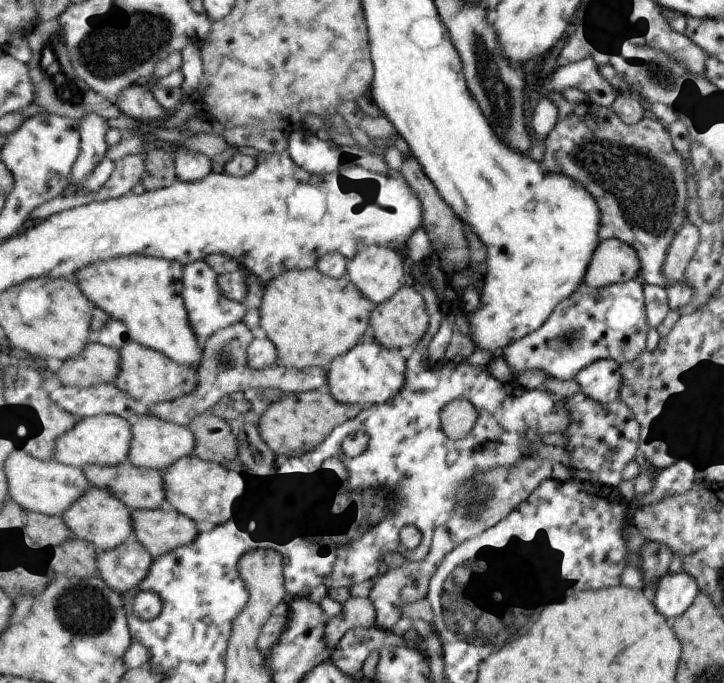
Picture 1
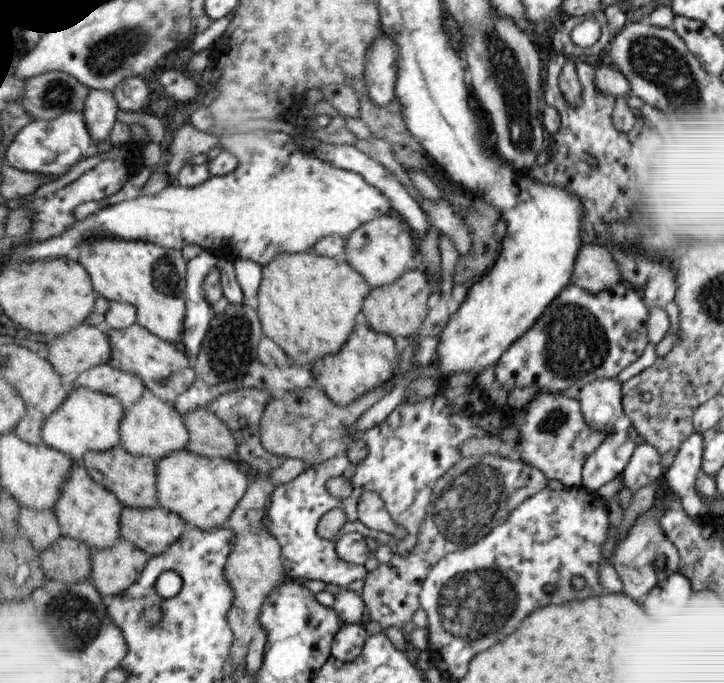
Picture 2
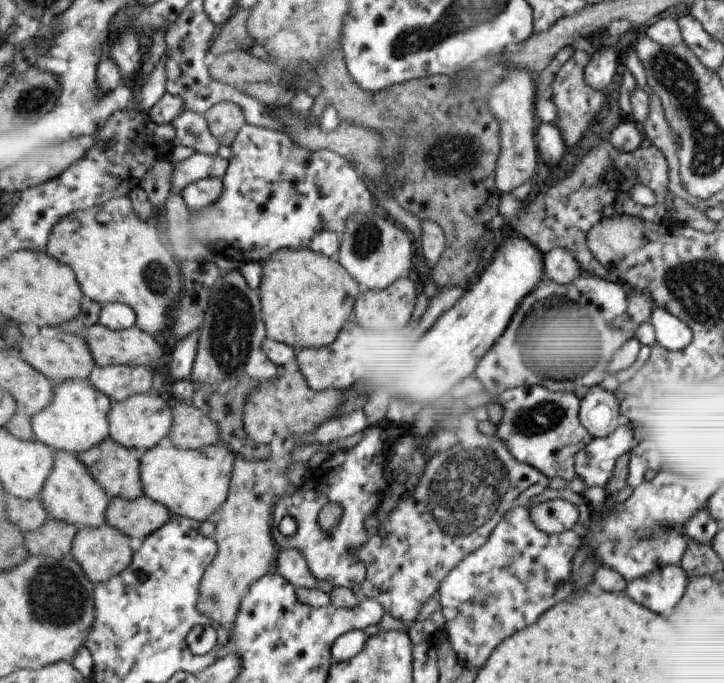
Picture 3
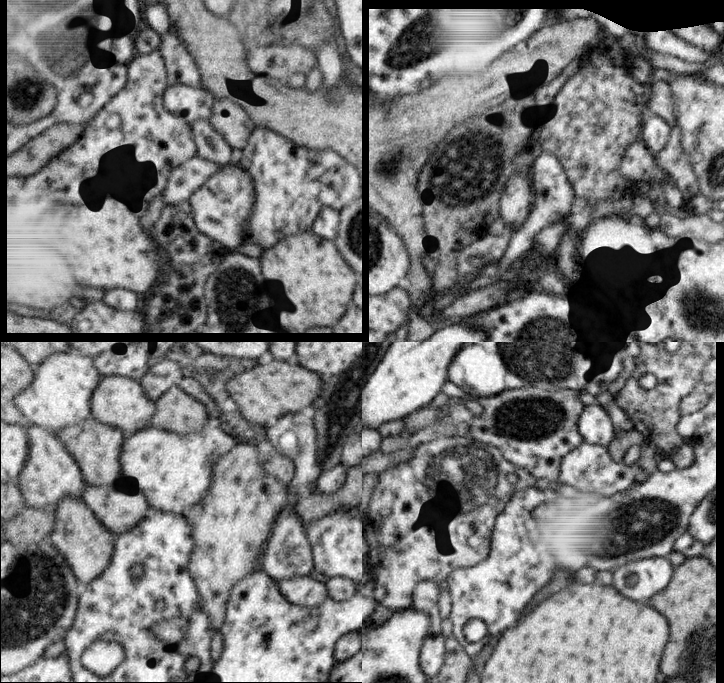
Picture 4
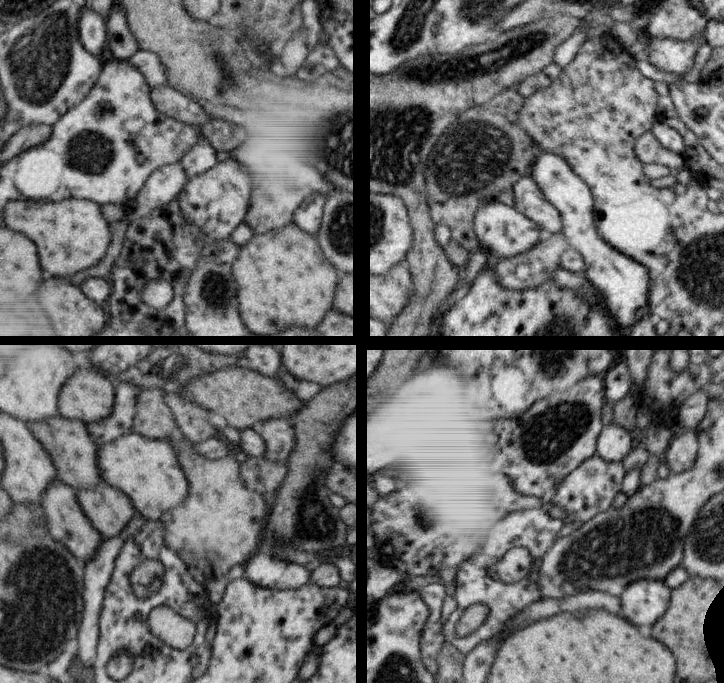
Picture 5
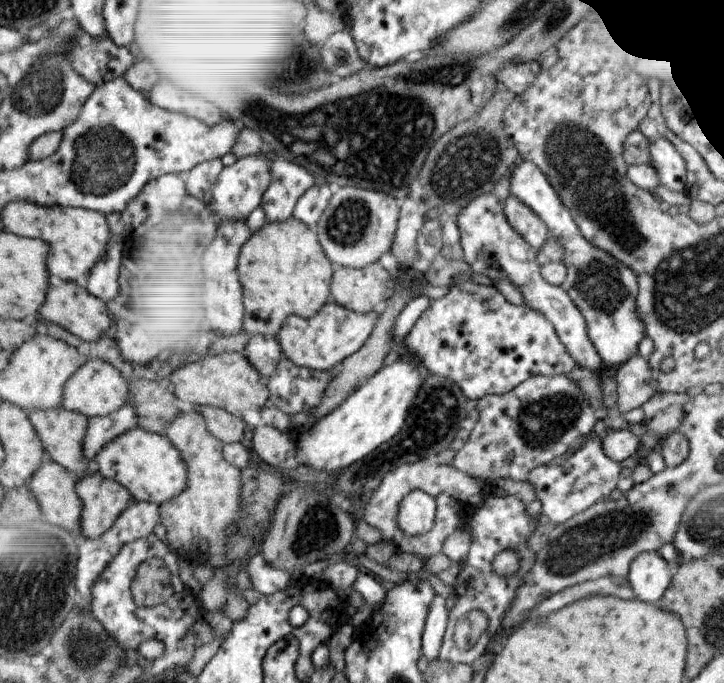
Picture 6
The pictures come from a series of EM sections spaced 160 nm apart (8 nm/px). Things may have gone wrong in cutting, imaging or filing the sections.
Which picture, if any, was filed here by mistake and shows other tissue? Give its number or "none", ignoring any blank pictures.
none

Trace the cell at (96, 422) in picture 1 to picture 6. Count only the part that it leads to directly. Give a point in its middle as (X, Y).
(36, 380)

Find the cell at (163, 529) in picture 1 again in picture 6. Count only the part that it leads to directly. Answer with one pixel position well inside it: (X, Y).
(105, 502)

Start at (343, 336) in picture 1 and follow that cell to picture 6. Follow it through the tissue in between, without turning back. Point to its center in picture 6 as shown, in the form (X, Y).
(285, 272)

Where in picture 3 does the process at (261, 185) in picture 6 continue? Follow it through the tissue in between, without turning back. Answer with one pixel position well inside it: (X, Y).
(204, 194)

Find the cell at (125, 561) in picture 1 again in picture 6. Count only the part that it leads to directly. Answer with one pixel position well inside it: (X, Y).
(62, 507)

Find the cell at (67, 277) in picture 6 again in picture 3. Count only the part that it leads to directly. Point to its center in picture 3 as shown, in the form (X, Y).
(122, 262)

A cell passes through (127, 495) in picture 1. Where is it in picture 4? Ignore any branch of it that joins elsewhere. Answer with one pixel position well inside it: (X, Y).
(98, 448)

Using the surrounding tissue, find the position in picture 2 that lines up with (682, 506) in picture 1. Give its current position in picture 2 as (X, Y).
(681, 511)

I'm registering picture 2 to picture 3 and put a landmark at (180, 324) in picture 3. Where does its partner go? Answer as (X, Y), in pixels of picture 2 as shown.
(181, 318)

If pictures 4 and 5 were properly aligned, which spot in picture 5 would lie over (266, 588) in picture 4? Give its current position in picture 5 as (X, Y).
(258, 580)

